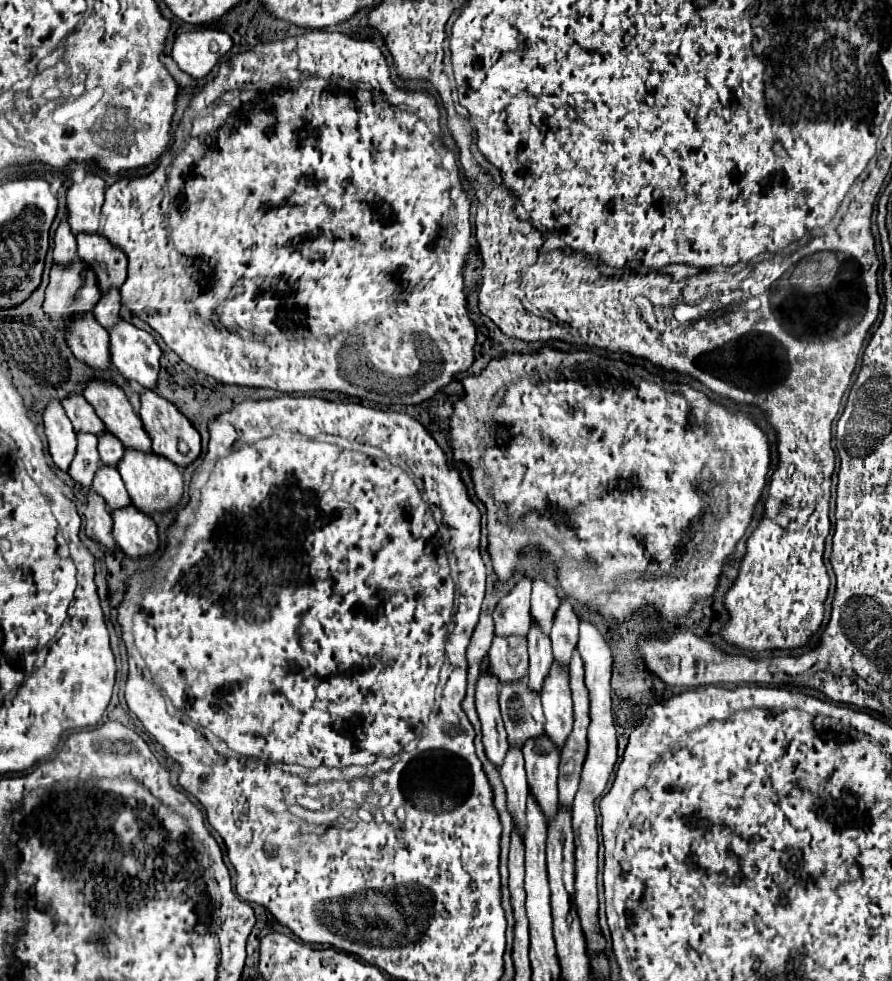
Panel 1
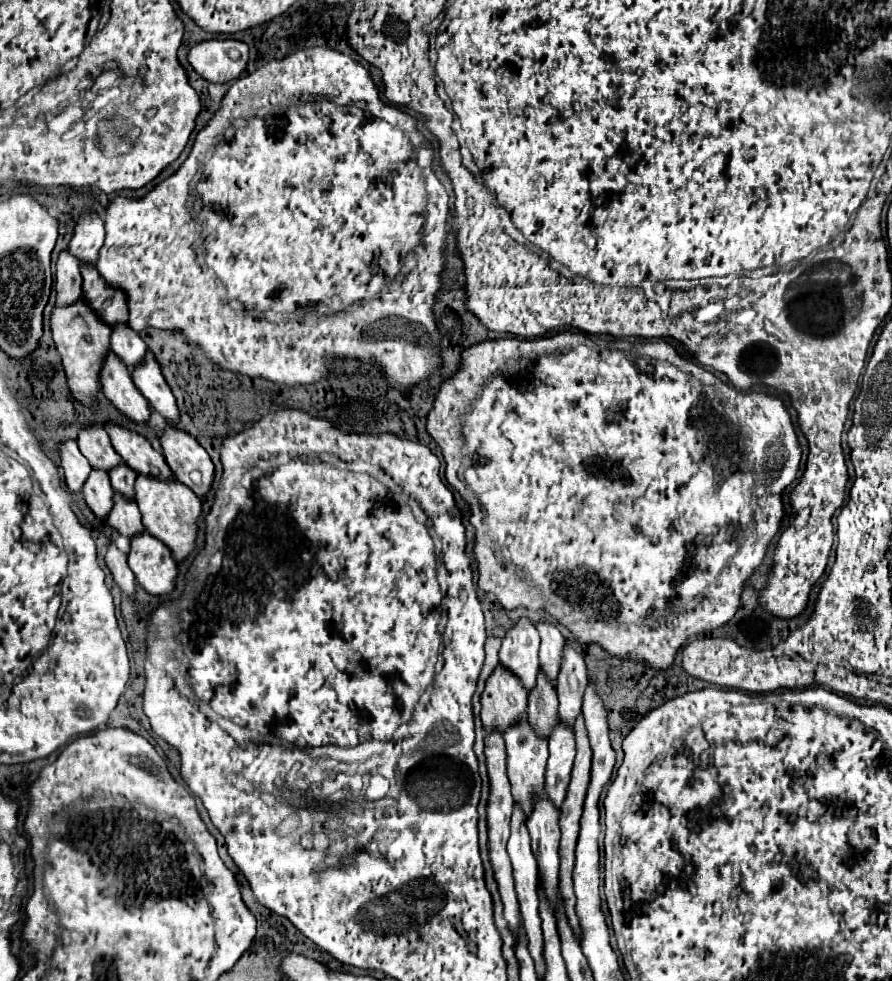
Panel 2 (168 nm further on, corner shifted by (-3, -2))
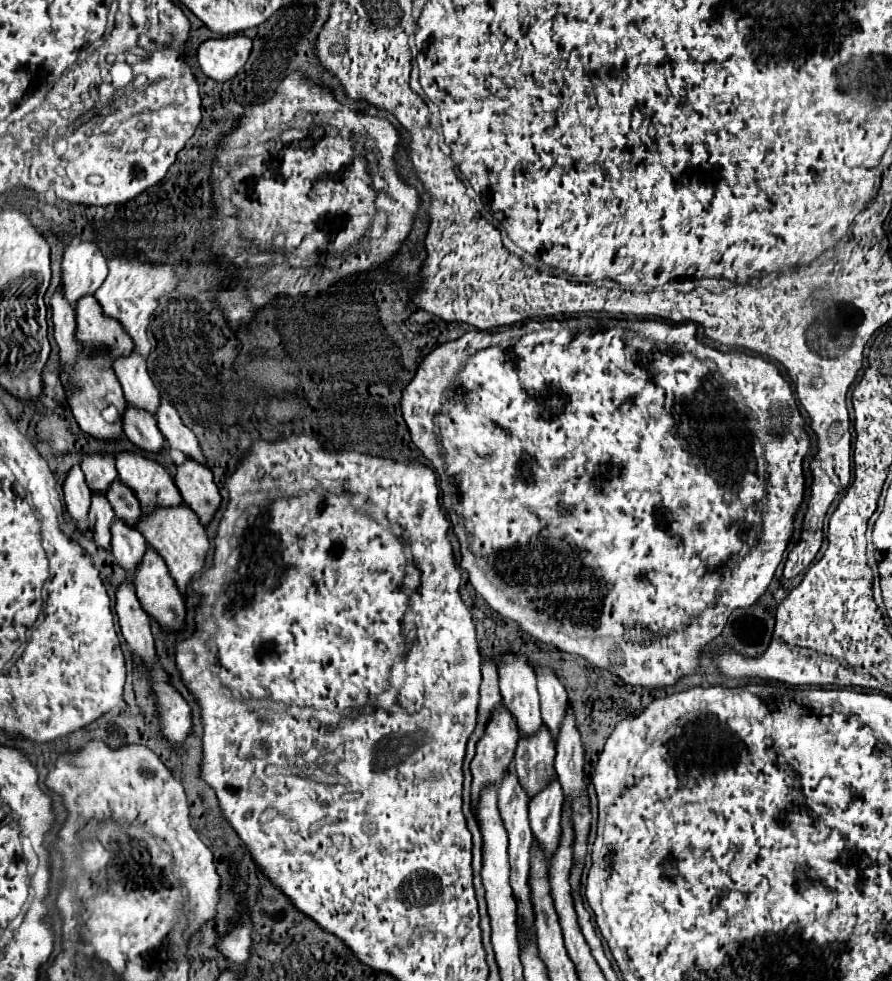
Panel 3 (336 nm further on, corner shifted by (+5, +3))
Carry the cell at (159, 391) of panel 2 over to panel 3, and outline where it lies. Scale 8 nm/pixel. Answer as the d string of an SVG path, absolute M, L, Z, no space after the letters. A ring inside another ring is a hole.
M161 399L161 407L157 407L157 425L159 425L159 431L165 435L165 439L169 441L169 445L173 449L179 449L183 451L185 455L189 455L191 459L199 461L199 463L205 463L205 457L197 445L197 437L193 435L191 429L187 429L181 421L181 417L177 415L177 409Z

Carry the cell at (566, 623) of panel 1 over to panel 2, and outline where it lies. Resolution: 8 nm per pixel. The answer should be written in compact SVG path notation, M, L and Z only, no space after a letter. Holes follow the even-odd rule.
M565 646L565 656L561 662L561 672L559 672L557 696L559 696L561 722L569 728L573 728L577 716L581 714L585 688L587 688L585 660L579 652Z

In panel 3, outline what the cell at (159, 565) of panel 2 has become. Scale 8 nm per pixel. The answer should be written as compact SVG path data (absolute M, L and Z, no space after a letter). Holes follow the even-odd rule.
M147 547L145 555L141 557L141 563L137 565L137 571L133 571L133 583L135 583L135 591L137 597L141 601L141 607L159 621L159 625L165 631L177 631L183 625L185 619L185 605L183 605L183 597L181 591L175 587L177 583L171 579L171 573L165 565L165 561L157 555L157 551L153 551L153 547Z

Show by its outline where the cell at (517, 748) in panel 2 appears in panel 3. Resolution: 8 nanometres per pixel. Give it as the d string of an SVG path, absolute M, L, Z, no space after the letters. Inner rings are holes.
M509 767L509 775L505 775L505 783L501 783L499 787L499 811L509 835L509 863L511 863L511 887L513 887L513 895L519 897L519 905L517 911L523 917L523 923L533 929L533 911L531 911L531 899L529 899L529 849L531 849L531 841L533 841L533 833L529 827L529 795L525 795L517 773L513 771L513 767Z

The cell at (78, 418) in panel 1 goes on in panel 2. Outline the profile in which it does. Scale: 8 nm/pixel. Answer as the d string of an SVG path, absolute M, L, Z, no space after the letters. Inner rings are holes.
M101 426L81 430L77 442L79 442L81 454L89 460L89 464L95 470L109 472L121 464L121 456L113 450L111 440Z

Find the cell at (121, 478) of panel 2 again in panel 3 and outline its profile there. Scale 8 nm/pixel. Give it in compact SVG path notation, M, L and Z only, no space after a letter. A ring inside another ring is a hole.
M115 479L113 487L109 487L109 491L107 491L107 499L115 511L115 517L125 519L129 525L135 525L137 517L141 515L141 505L139 505L139 499L135 497L133 489L129 489L125 483Z

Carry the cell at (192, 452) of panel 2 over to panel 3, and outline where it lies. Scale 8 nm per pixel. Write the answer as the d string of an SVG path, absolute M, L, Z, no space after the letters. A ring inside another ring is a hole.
M185 459L177 465L175 485L181 491L181 497L189 507L199 515L201 523L207 523L221 503L217 485L213 483L213 473L207 465L197 463L195 459Z

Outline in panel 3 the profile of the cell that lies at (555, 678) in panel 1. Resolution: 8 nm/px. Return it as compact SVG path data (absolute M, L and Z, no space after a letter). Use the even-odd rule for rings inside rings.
M557 777L549 779L549 783L529 803L531 831L533 831L533 837L545 849L547 857L553 855L559 843L561 807L563 807L563 791Z

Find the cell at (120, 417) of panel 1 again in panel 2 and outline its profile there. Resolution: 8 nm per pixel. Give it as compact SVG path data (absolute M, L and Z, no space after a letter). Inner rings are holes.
M109 424L105 426L115 452L123 458L129 468L133 468L139 476L153 476L157 480L171 480L173 472L167 466L165 458L153 450L153 446L141 436L123 426Z

